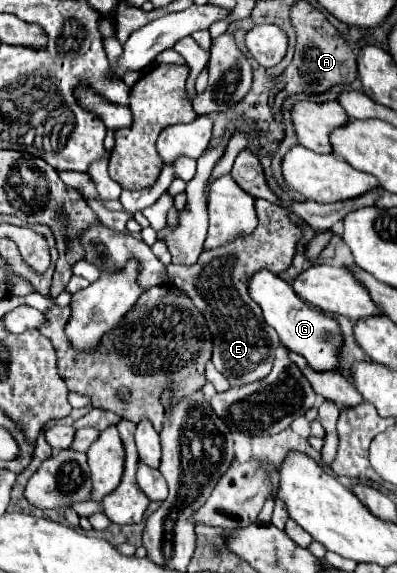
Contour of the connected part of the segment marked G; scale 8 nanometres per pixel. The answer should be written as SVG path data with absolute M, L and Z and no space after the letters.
M261 269L255 273L255 277L249 279L249 295L251 299L263 309L263 317L265 321L277 331L281 343L303 355L307 359L307 363L317 369L317 371L331 371L339 367L337 355L341 349L341 333L337 327L337 321L317 309L311 309L305 301L301 301L295 291L291 289L291 285L287 281L283 281L281 277L273 275L267 269Z

